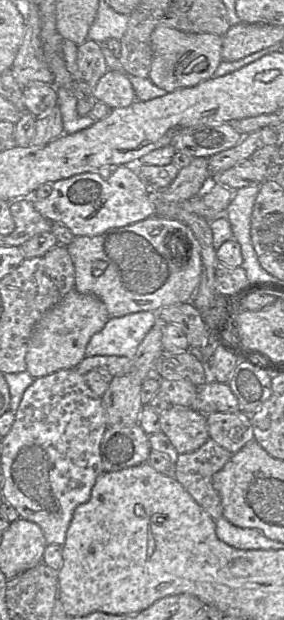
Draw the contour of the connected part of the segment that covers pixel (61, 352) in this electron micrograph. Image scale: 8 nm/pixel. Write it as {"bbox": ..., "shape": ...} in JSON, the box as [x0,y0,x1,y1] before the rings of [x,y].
{"bbox":[25,289,110,379],"shape":[[[71,289],[63,299],[47,311],[35,325],[25,356],[27,372],[35,379],[62,369],[74,369],[86,357],[90,338],[110,319],[105,304],[94,294]]]}

